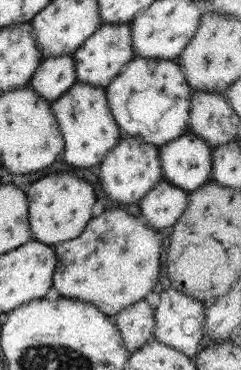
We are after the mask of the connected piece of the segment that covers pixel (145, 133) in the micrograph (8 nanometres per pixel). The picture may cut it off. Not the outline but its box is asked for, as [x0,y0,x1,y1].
[105,57,192,147]

